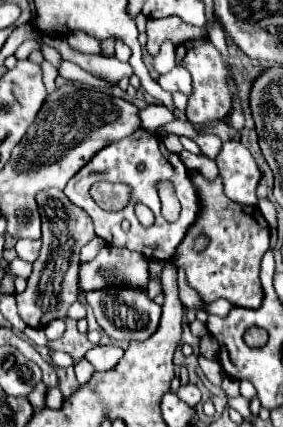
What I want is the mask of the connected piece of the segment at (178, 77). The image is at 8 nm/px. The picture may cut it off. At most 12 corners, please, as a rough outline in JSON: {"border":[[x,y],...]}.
{"border":[[175,66],[161,74],[157,84],[169,94],[191,94],[191,76]]}

